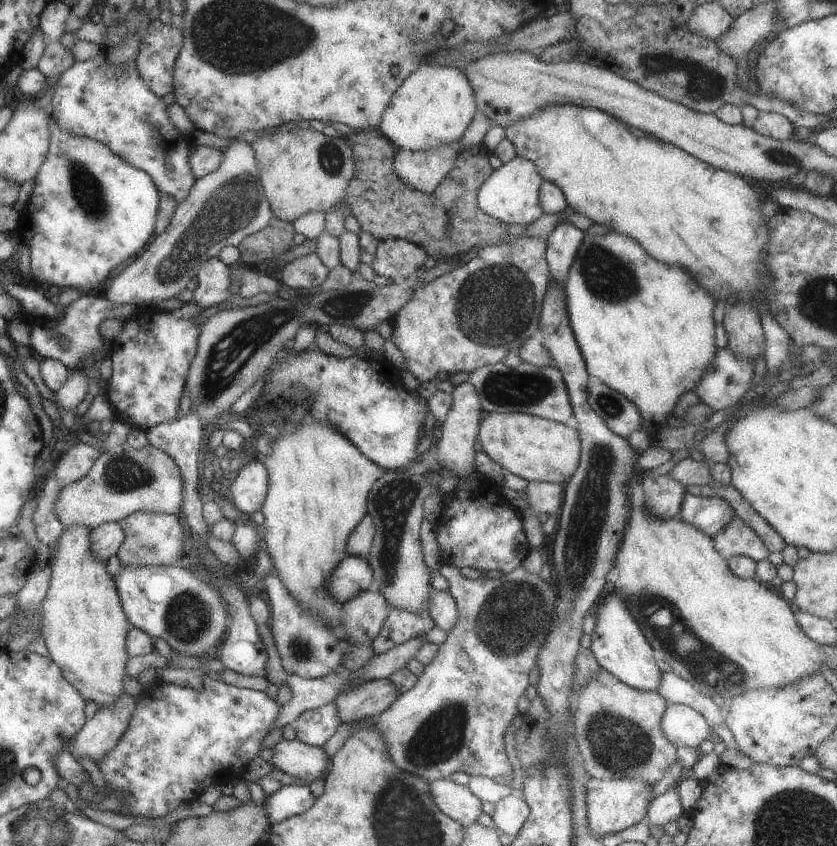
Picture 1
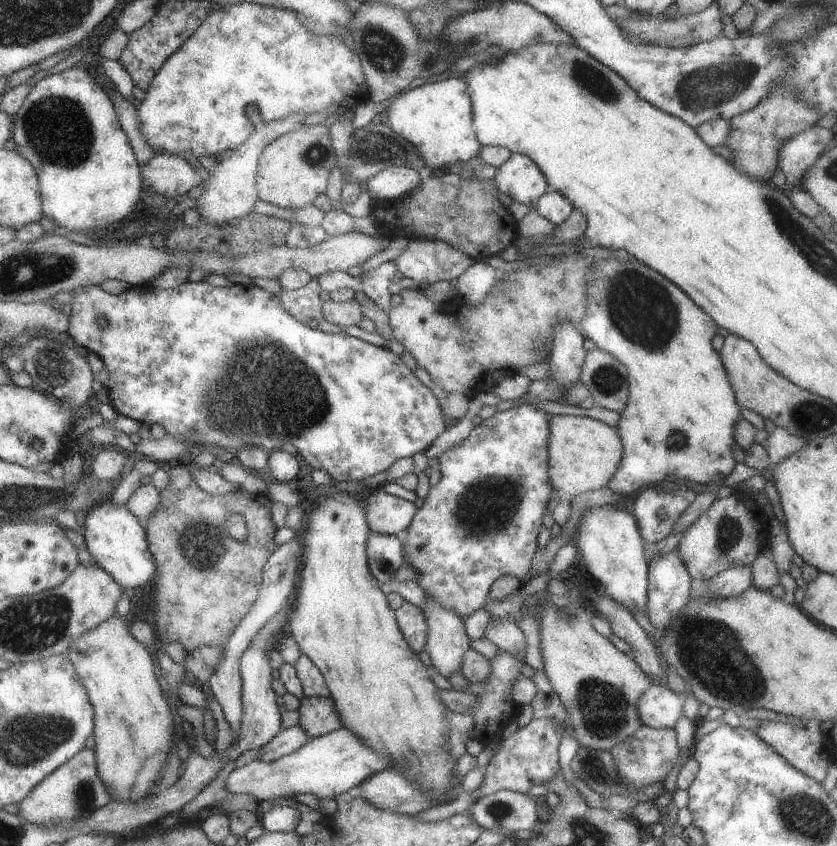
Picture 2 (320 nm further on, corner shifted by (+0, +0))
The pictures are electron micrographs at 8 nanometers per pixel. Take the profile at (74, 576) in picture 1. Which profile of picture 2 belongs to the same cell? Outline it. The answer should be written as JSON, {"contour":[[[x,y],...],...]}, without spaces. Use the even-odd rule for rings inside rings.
{"contour":[[[113,612],[94,629],[89,629],[81,637],[71,641],[65,654],[74,666],[75,674],[83,683],[93,709],[92,734],[95,746],[92,751],[95,757],[97,776],[113,799],[135,803],[155,793],[154,787],[159,772],[165,766],[165,756],[170,751],[175,752],[175,747],[171,734],[173,718],[167,702],[161,695],[161,687],[157,683],[156,663],[150,652],[130,635],[129,624],[130,622],[125,616],[117,617]]]}

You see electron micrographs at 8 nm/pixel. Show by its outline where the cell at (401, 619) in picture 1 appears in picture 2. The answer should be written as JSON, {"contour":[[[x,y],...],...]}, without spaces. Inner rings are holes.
{"contour":[[[404,602],[394,610],[394,617],[405,642],[414,653],[421,652],[426,645],[426,626],[424,614],[420,608]]]}

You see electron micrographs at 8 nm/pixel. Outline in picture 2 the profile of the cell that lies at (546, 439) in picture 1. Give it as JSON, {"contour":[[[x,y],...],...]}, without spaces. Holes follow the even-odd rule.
{"contour":[[[551,415],[548,424],[548,469],[550,483],[557,490],[563,490],[567,495],[575,496],[577,493],[591,492],[593,489],[605,487],[611,480],[612,474],[621,462],[624,450],[622,440],[619,438],[616,427],[611,427],[602,421],[590,417],[574,415]]]}

